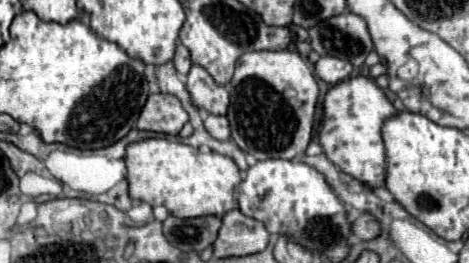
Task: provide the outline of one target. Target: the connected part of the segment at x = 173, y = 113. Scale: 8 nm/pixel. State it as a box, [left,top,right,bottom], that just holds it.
[138,93,188,135]

